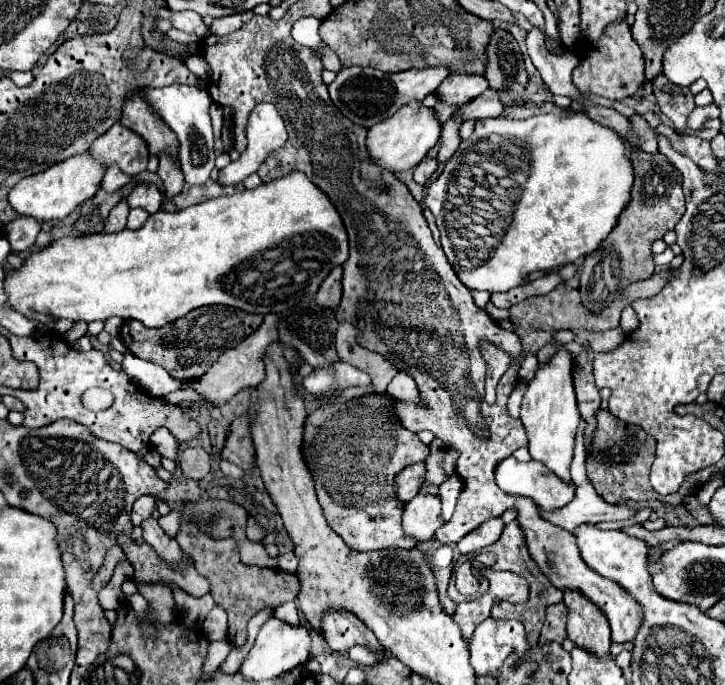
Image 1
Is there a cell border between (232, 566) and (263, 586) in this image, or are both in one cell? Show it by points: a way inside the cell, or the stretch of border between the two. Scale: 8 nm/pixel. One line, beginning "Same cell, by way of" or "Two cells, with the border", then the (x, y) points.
Same cell, by way of (246, 578)

